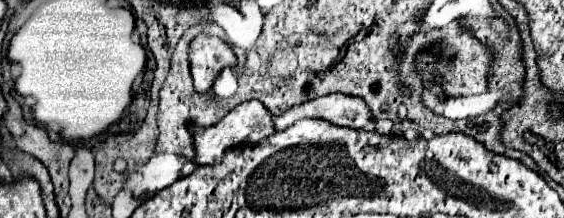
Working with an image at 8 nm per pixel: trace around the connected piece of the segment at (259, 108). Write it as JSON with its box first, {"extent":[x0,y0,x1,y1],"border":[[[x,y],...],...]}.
{"extent":[193,100,275,164],"border":[[[247,100],[241,102],[239,106],[235,106],[221,122],[217,122],[215,126],[209,128],[195,128],[193,130],[193,140],[195,140],[195,160],[199,164],[219,164],[223,160],[223,154],[239,144],[257,144],[263,138],[275,134],[275,126],[273,126],[273,114],[265,108],[265,104],[261,104],[259,100]]]}

